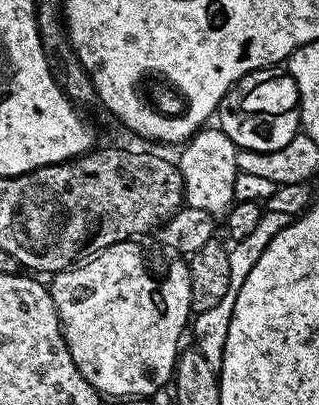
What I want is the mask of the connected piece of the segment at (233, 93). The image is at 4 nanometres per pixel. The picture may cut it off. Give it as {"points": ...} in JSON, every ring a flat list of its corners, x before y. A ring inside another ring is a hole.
{"points":[[279,66,262,67,243,75,236,84,227,91,218,105,218,126,230,137,236,148,242,151,261,151,270,153,274,149,282,149,290,145,290,141,301,130,300,126,300,94,294,77]]}

